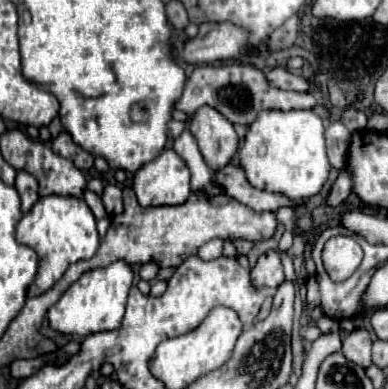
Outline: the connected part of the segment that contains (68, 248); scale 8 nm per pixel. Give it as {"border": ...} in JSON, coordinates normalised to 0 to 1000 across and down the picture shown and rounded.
{"border":[[[108,504],[41,581],[41,617],[77,632],[98,653],[98,704],[82,725],[72,761],[103,761],[139,735],[186,674],[237,663],[258,632],[247,566],[216,509],[196,504]]]}

